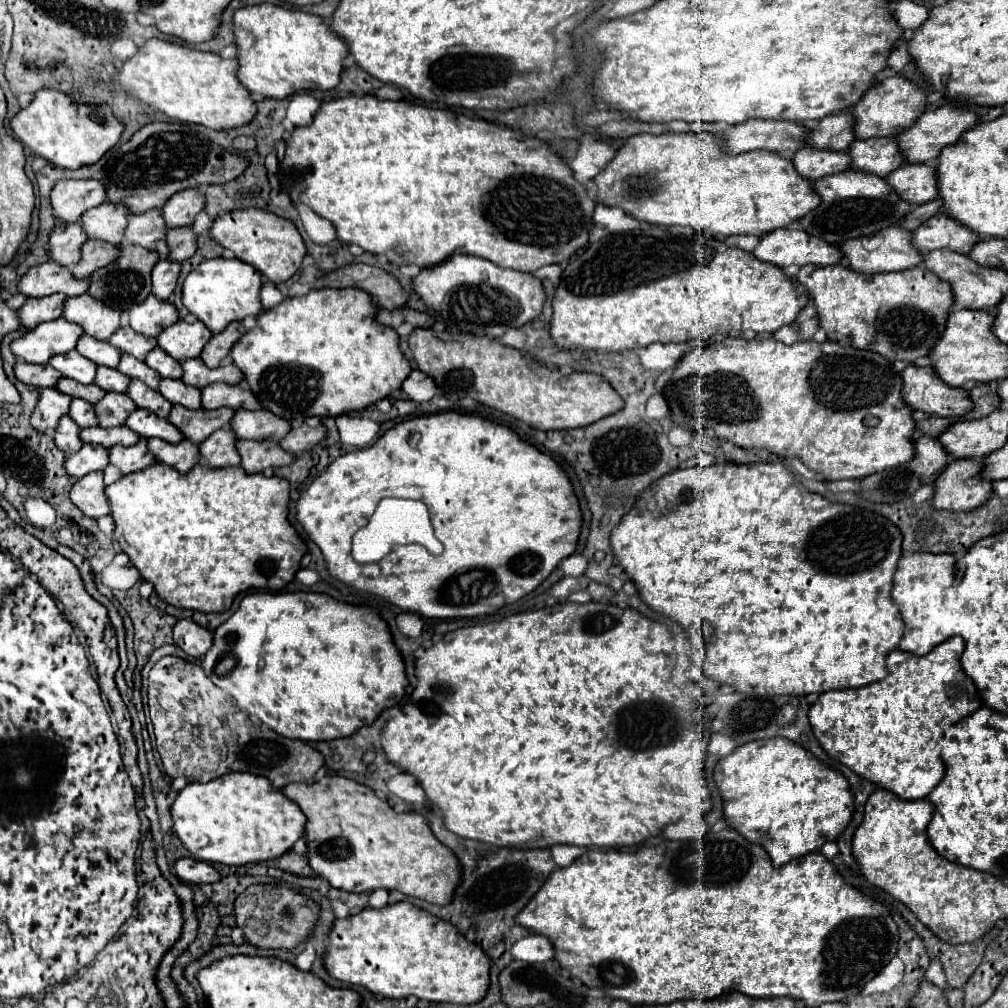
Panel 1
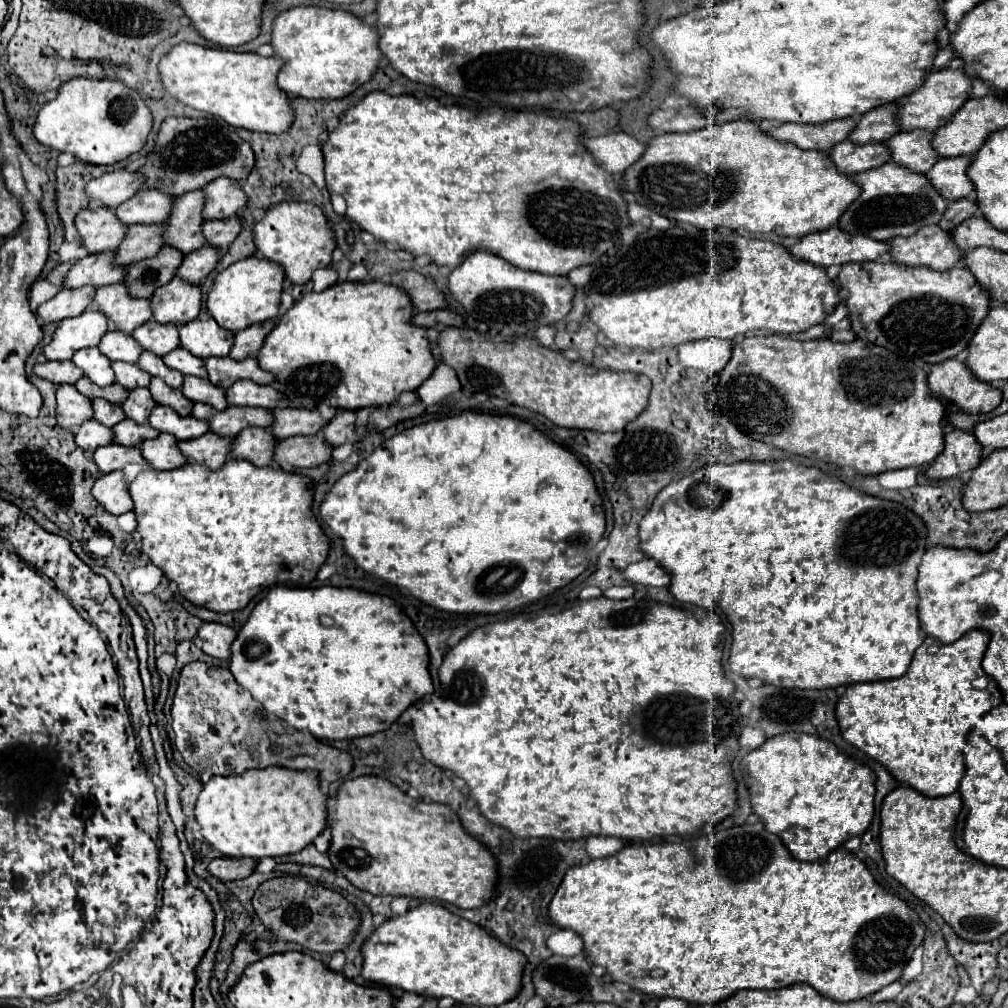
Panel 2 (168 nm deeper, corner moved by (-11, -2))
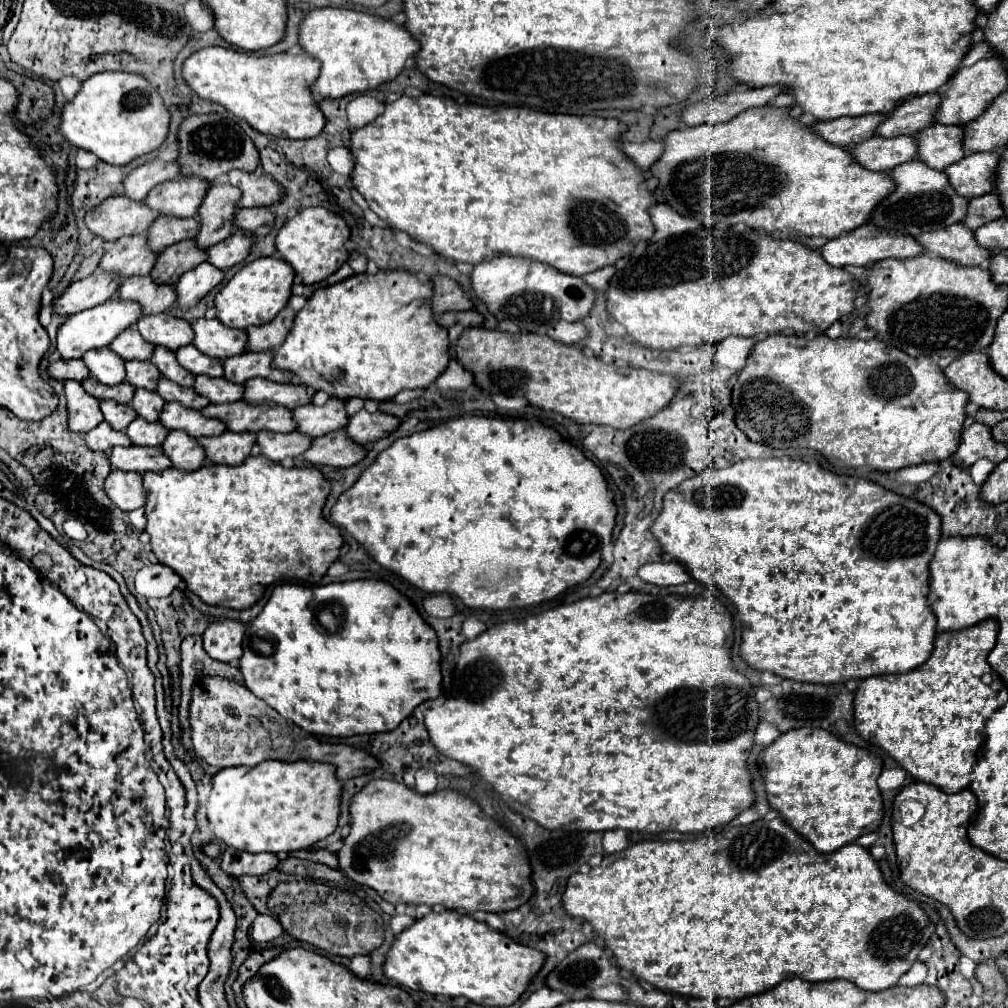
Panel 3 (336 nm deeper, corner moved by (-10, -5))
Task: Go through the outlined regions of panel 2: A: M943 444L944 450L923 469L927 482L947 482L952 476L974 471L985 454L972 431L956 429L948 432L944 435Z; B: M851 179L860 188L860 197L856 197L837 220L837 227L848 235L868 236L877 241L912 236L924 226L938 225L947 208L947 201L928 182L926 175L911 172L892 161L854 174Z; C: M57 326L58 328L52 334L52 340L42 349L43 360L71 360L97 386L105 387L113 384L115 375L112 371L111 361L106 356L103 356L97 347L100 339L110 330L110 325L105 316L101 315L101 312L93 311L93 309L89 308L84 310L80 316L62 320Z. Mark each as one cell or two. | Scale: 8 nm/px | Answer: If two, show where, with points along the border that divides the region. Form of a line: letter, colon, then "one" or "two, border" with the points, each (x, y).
A: one
B: one
C: two, border (96, 347), (80, 348), (71, 356), (71, 359)

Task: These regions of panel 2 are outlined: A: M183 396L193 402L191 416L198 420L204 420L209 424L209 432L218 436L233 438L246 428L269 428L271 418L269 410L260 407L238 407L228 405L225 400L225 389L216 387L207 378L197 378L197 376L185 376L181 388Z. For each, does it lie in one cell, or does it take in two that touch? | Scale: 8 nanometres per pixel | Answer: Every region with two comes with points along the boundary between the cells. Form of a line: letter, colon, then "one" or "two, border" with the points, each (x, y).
A: two, border (193, 403), (200, 401), (219, 410), (228, 405)

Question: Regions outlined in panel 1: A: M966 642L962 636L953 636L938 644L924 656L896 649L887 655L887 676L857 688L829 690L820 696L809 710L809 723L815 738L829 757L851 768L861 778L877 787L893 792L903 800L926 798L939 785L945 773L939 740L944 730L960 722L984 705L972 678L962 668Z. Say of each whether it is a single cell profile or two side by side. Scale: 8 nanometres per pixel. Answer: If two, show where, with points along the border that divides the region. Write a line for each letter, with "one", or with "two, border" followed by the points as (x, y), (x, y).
A: one

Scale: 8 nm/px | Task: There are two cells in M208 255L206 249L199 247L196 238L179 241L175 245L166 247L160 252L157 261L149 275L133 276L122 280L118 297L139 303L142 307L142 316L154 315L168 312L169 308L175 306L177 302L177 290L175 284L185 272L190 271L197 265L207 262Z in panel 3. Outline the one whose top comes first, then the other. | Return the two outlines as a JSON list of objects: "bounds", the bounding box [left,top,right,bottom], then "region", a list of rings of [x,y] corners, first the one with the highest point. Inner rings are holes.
[{"bounds":[150,238,207,284],"region":[[[196,238],[185,239],[160,252],[150,274],[156,283],[174,284],[185,272],[207,259],[206,249],[199,247]]]},{"bounds":[118,274,177,316],"region":[[[151,274],[122,280],[118,297],[139,303],[142,316],[168,312],[177,302],[175,284],[156,283]]]}]

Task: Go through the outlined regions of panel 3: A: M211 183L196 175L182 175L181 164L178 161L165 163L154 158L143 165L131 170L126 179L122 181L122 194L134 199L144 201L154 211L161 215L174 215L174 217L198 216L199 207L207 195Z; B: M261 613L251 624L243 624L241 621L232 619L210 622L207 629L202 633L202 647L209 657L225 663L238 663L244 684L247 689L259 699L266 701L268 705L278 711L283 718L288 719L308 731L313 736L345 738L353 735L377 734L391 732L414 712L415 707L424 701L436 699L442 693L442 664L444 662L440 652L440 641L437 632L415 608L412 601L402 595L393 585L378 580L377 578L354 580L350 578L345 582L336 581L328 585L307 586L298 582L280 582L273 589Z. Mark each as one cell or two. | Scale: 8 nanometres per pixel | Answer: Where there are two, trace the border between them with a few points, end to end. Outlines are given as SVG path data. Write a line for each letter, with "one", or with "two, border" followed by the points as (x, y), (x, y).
A: two, border (181, 175), (179, 174), (174, 178), (160, 182), (144, 200)
B: two, border (247, 625), (241, 641), (243, 652), (238, 663)

